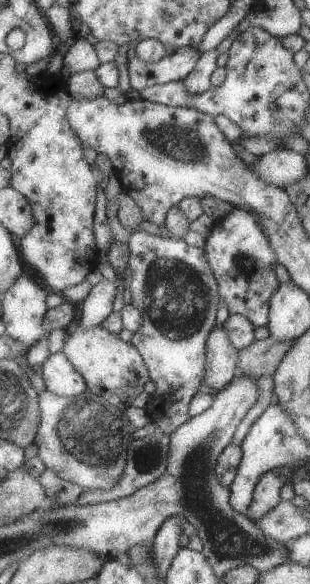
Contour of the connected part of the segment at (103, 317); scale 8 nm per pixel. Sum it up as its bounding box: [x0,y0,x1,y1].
[80,279,119,328]

